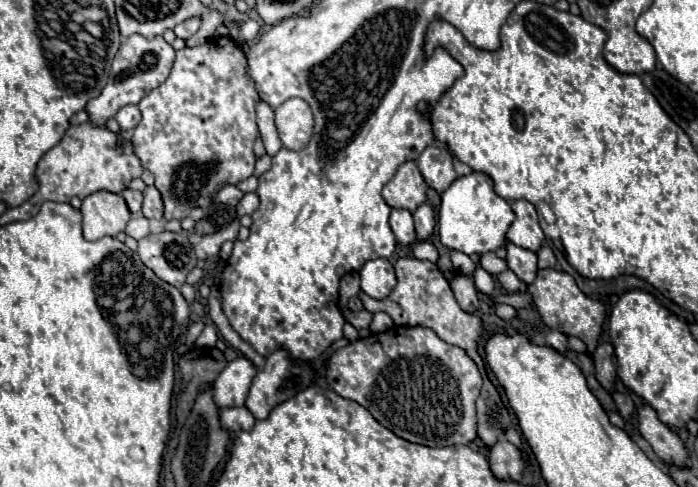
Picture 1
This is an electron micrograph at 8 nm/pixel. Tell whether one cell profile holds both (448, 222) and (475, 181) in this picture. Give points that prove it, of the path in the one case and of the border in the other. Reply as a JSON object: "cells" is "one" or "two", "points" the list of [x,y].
{"cells":"one","points":[[453,216],[468,194]]}

